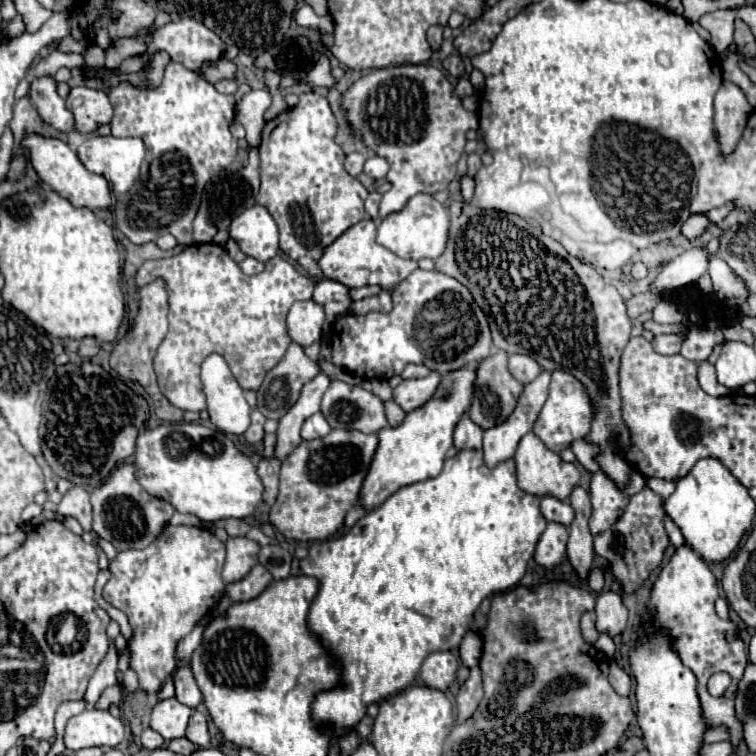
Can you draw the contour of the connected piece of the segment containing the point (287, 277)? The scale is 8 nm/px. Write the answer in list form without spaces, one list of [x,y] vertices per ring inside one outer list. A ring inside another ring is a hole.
[[[193,244],[187,246],[181,254],[147,260],[135,276],[137,288],[143,288],[157,278],[165,280],[167,296],[169,296],[169,332],[161,342],[155,356],[155,374],[159,380],[161,394],[181,410],[201,412],[205,410],[205,394],[199,378],[201,364],[209,354],[221,354],[231,358],[231,371],[243,390],[257,390],[265,378],[265,374],[285,356],[291,340],[285,330],[285,316],[293,302],[309,300],[315,284],[299,274],[285,258],[275,256],[265,264],[265,270],[255,276],[247,276],[241,272],[239,264],[227,254],[227,250],[219,244]]]

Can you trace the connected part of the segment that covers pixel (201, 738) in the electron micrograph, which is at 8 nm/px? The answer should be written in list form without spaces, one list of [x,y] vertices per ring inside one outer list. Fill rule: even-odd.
[[[195,710],[195,714],[189,718],[189,726],[187,726],[187,738],[199,746],[199,748],[207,748],[209,746],[209,730],[207,730],[207,720],[205,716]]]

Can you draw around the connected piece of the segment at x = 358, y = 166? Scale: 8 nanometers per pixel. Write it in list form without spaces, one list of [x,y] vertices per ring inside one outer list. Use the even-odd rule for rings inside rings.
[[[359,152],[347,154],[347,156],[345,156],[345,170],[347,170],[351,176],[359,176],[359,174],[363,172],[365,160],[367,160],[365,154],[359,154]]]

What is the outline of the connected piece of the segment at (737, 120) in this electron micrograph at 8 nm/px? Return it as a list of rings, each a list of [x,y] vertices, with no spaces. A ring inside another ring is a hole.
[[[723,82],[715,94],[715,132],[723,156],[735,152],[747,126],[751,106],[739,86]]]

